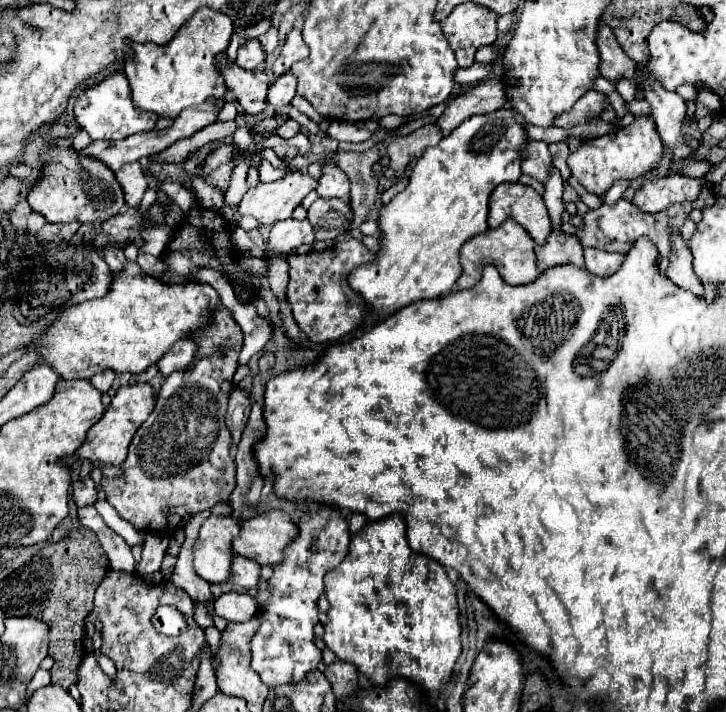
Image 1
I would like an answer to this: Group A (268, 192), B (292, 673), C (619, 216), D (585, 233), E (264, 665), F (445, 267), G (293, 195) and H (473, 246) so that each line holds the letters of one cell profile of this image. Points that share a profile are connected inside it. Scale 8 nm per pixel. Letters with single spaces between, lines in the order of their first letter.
A G
B E
C D
F
H

